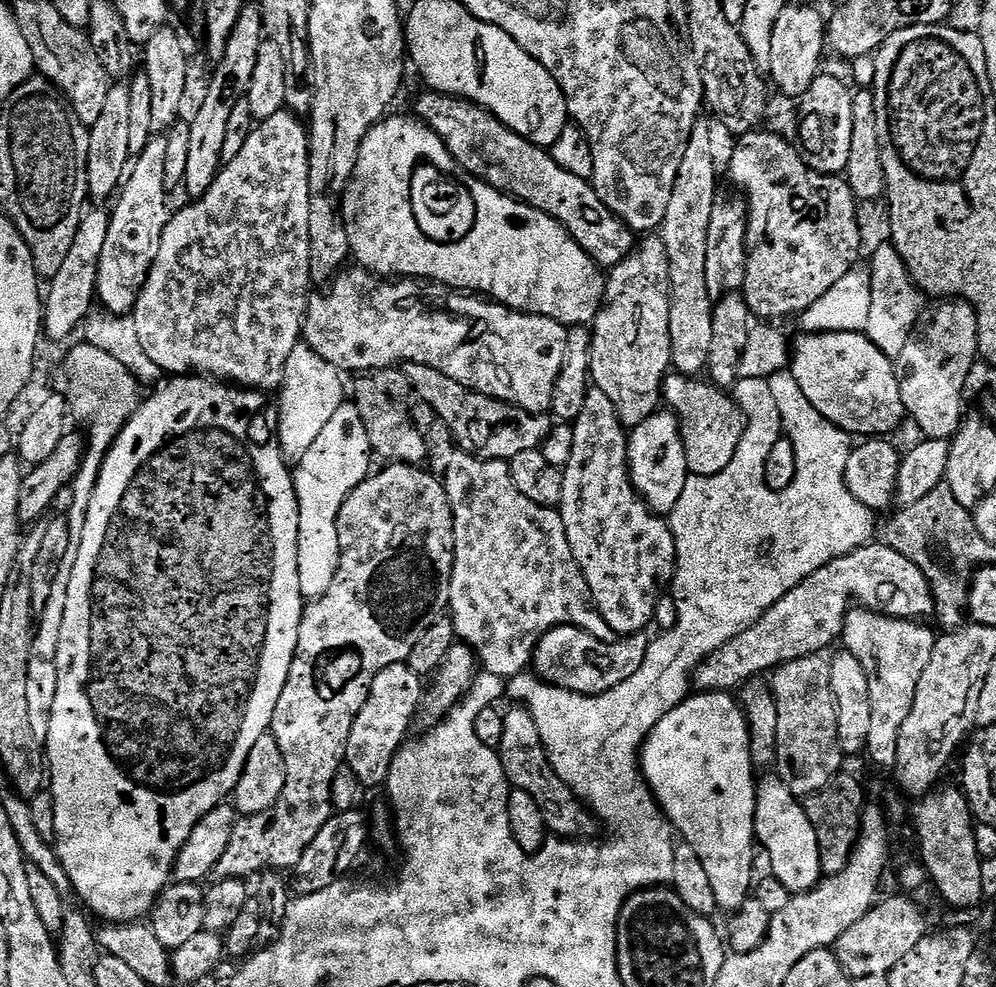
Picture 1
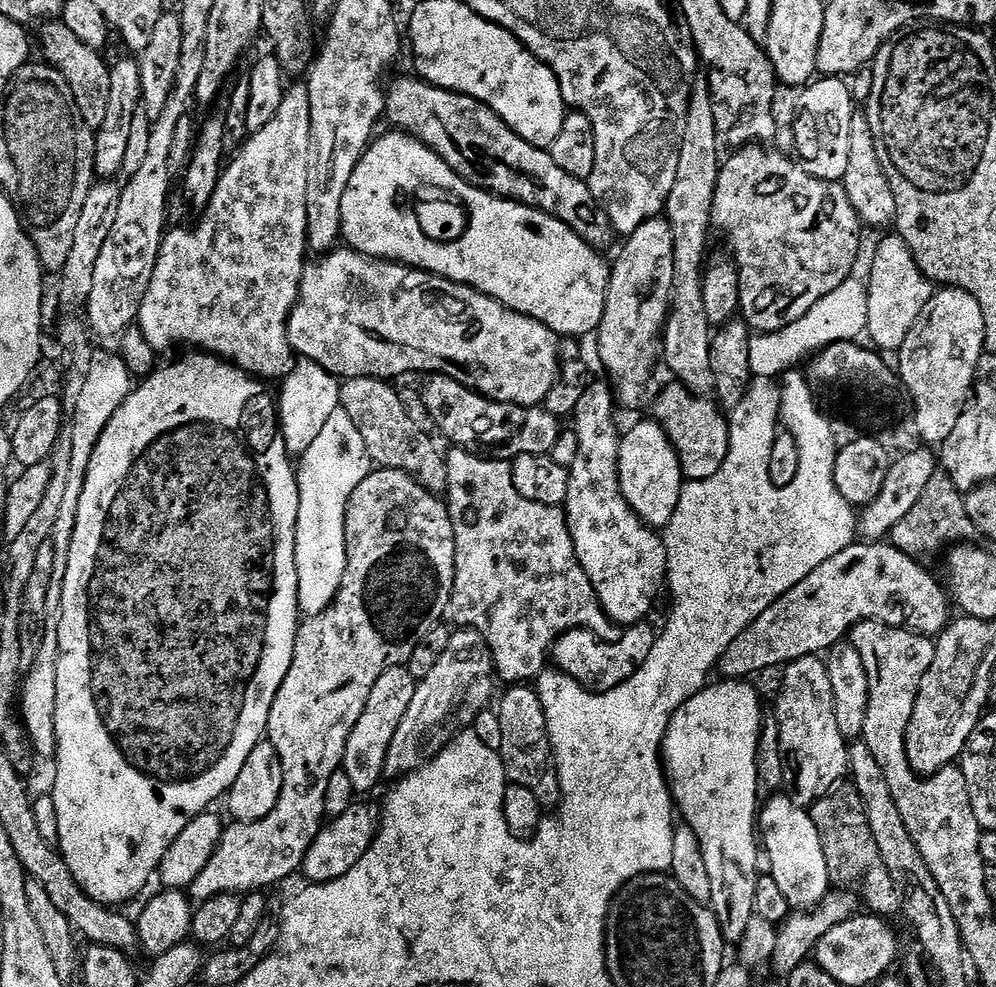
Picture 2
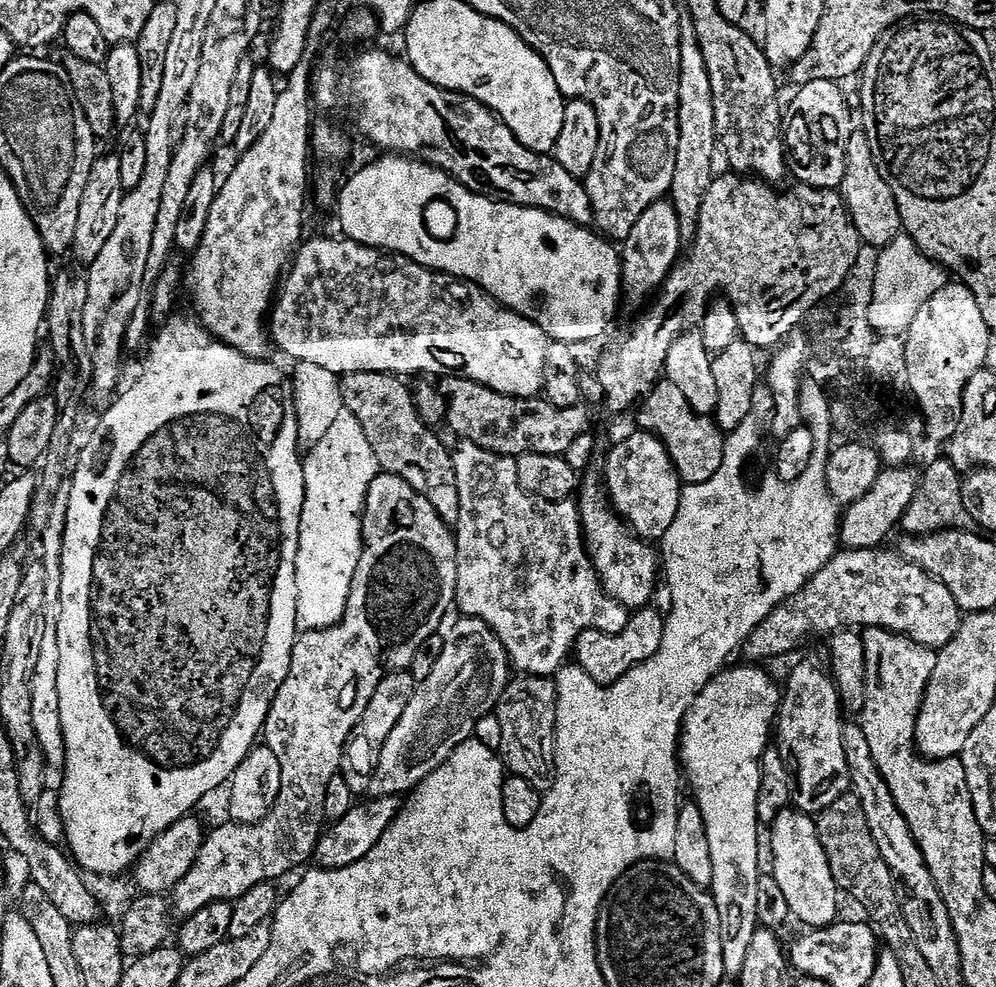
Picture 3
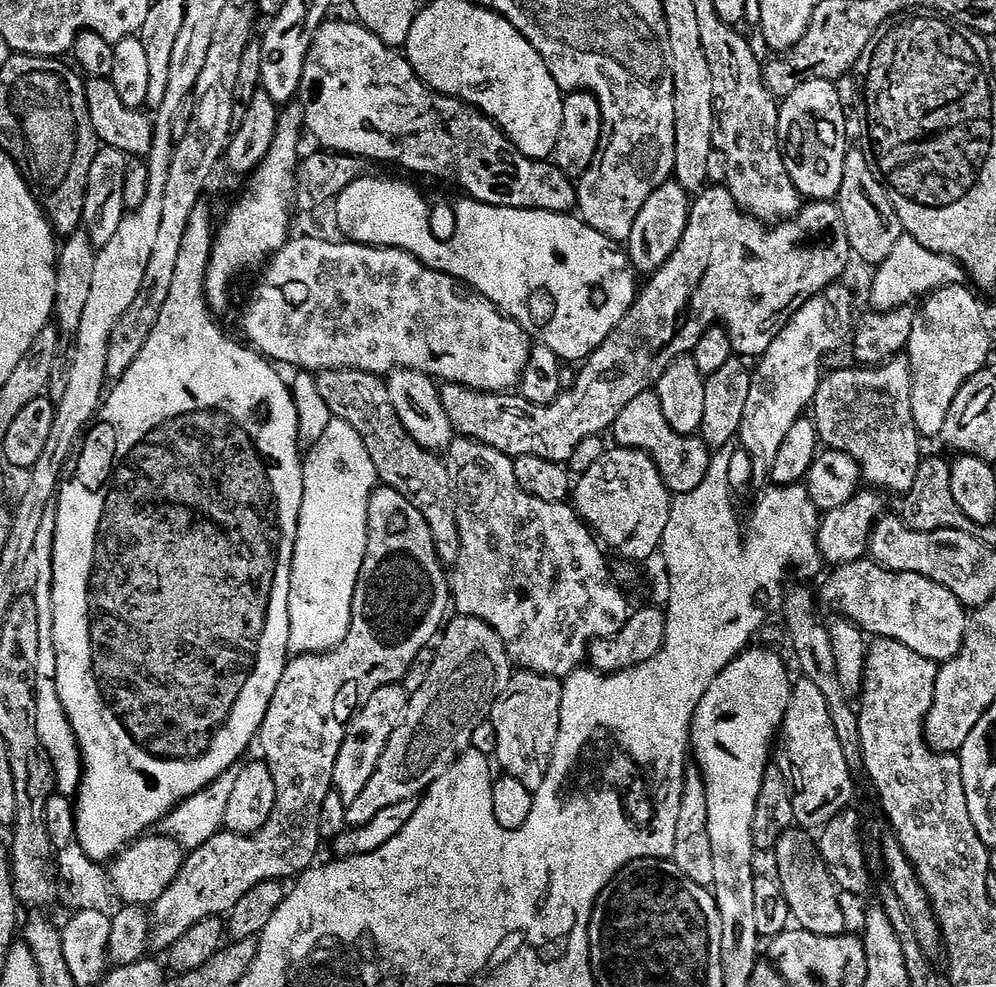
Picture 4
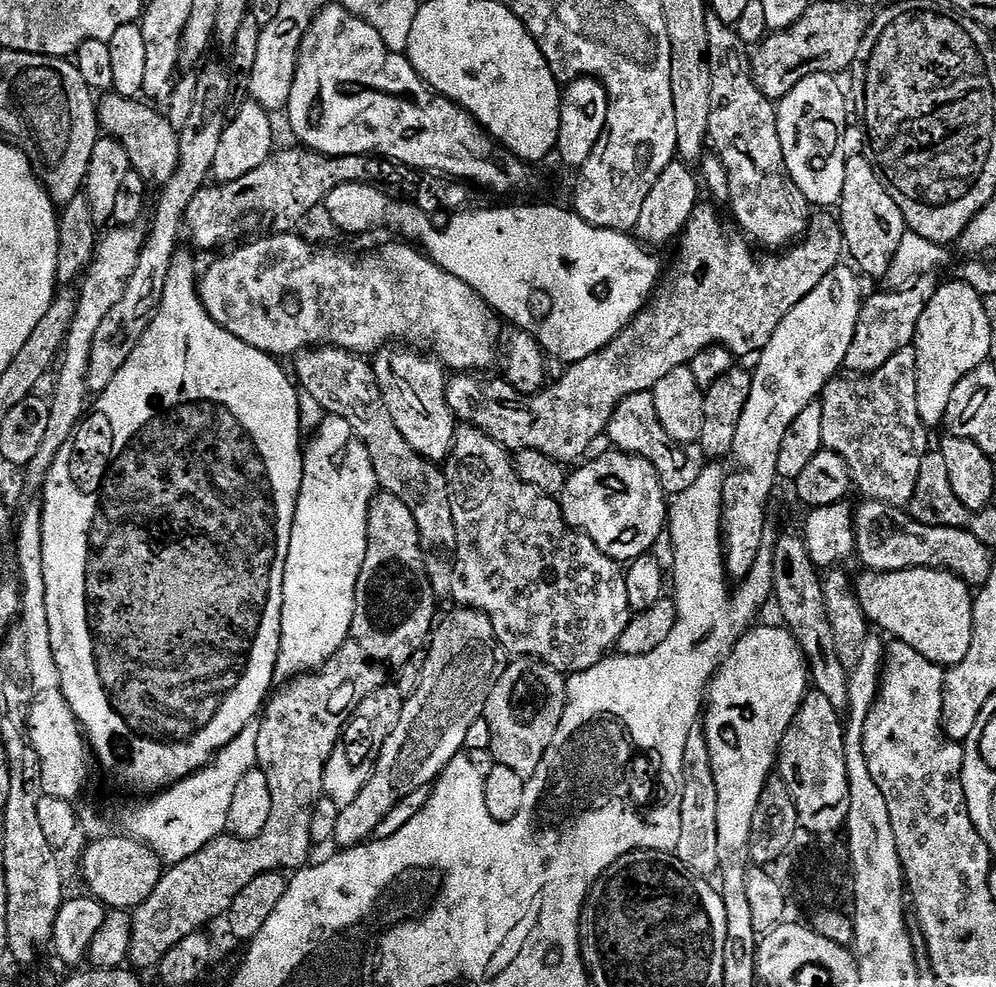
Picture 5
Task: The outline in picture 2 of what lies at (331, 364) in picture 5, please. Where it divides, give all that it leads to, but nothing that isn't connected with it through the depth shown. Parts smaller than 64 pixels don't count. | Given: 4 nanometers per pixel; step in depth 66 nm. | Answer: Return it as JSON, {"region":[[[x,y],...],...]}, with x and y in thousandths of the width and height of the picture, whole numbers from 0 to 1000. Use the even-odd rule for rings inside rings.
{"region":[[[355,383],[345,385],[341,394],[341,407],[355,424],[363,444],[367,444],[369,460],[384,474],[399,474],[413,478],[415,484],[424,492],[439,501],[450,496],[450,467],[447,459],[418,431],[416,422],[410,418],[406,405],[394,394],[395,390],[388,385],[376,383]]]}

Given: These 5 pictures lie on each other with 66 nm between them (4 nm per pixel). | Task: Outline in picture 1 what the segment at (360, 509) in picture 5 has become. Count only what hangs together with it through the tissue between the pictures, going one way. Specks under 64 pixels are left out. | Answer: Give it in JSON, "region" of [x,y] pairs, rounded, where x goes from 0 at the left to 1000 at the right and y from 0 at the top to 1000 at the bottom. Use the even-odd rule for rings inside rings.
{"region":[[[346,407],[331,424],[331,428],[323,435],[315,450],[295,474],[295,489],[297,492],[297,508],[301,514],[299,529],[299,590],[306,609],[312,610],[327,602],[339,582],[341,572],[341,545],[339,543],[339,525],[347,505],[362,488],[368,486],[374,473],[376,459],[369,443],[367,432],[361,422],[361,414],[356,408]]]}

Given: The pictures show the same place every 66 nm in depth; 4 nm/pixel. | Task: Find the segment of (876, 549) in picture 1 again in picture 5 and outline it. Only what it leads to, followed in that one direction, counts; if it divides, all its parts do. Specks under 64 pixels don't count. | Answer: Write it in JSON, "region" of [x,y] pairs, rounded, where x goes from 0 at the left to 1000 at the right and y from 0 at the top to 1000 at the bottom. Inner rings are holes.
{"region":[[[911,575],[910,578],[902,578],[901,580],[873,580],[870,578],[864,579],[864,584],[861,583],[857,588],[857,599],[863,608],[865,618],[870,622],[872,629],[877,633],[880,632],[888,640],[893,640],[896,646],[899,646],[903,651],[910,655],[918,655],[918,659],[922,659],[922,663],[926,663],[934,671],[945,675],[955,675],[966,671],[966,667],[970,667],[970,659],[974,659],[974,650],[976,649],[976,635],[978,634],[978,618],[976,617],[976,609],[978,600],[974,593],[969,588],[963,588],[957,580],[949,580],[942,575]]]}

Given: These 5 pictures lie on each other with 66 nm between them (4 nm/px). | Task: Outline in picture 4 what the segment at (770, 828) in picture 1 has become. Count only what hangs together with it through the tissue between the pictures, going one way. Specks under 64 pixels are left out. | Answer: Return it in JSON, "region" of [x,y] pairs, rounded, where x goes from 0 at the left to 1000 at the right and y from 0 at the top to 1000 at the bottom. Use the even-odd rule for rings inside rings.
{"region":[[[792,841],[784,847],[777,860],[778,882],[789,902],[789,914],[793,914],[796,933],[807,943],[822,948],[848,947],[847,920],[843,917],[844,905],[835,891],[833,881],[823,867],[820,852],[810,842]]]}

